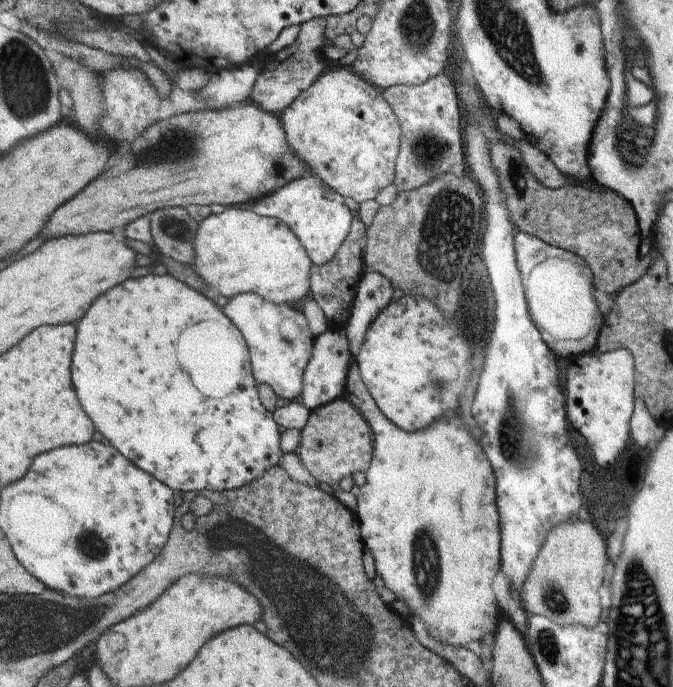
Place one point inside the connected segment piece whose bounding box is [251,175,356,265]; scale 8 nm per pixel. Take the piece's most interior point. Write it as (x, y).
(318, 214)

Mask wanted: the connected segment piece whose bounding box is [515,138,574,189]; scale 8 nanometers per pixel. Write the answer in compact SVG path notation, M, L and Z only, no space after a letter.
M525 138L517 141L515 148L520 152L521 158L530 170L533 178L536 178L544 187L558 189L563 185L574 183L574 181L563 176L555 168L555 165L544 155L544 151Z

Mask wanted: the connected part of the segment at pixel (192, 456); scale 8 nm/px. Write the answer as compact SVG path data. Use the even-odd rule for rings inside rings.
M163 272L160 275L146 275L144 277L127 279L123 284L115 286L111 290L101 295L89 307L88 314L85 315L77 326L76 350L72 356L72 377L74 387L80 397L81 404L85 412L92 417L96 428L126 457L129 457L139 468L150 472L157 480L169 485L173 490L179 492L200 492L200 491L228 491L231 489L240 489L245 485L251 484L253 481L260 479L267 471L273 467L279 466L281 459L284 458L284 450L282 449L281 439L282 433L279 432L279 426L274 419L274 412L271 412L260 399L260 390L258 382L253 372L251 352L245 335L241 329L225 314L223 309L218 308L213 300L198 290L191 288L188 284L177 280L174 276ZM215 320L219 324L223 324L223 358L227 362L227 370L233 372L233 384L235 390L225 396L225 398L207 398L201 390L197 390L197 386L193 384L189 372L185 372L177 360L177 342L181 338L181 332L185 332L187 328L191 328L191 324L201 324L201 322L209 322Z

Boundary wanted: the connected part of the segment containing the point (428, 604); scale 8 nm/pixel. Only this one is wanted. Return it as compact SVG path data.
M356 360L351 362L348 370L348 384L343 399L349 402L365 417L374 436L374 457L366 474L364 485L360 486L360 493L356 498L356 515L360 518L362 536L364 537L365 551L369 551L374 559L375 572L383 580L383 584L387 587L394 596L402 600L411 615L415 615L425 621L429 634L442 643L454 646L464 647L469 642L479 642L481 638L490 632L493 634L495 628L495 616L497 616L497 608L495 608L495 600L491 594L491 580L495 576L495 572L499 570L499 532L497 532L497 512L495 512L495 494L493 494L493 474L491 468L481 452L481 448L477 446L477 440L469 436L469 432L465 430L467 424L464 414L461 418L457 418L457 414L447 414L443 419L434 423L428 429L416 433L408 433L402 428L399 428L391 419L387 418L386 414L379 408L374 396L369 392L365 381L360 373L360 366Z

